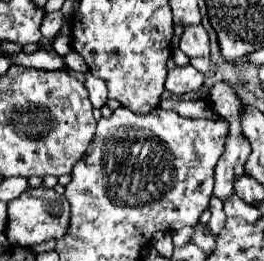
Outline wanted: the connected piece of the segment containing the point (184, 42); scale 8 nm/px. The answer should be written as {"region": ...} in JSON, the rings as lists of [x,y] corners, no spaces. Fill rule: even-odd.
{"region":[[[202,24],[184,28],[182,40],[180,40],[180,50],[188,58],[210,58],[210,40],[208,40],[208,32],[204,30]]]}

